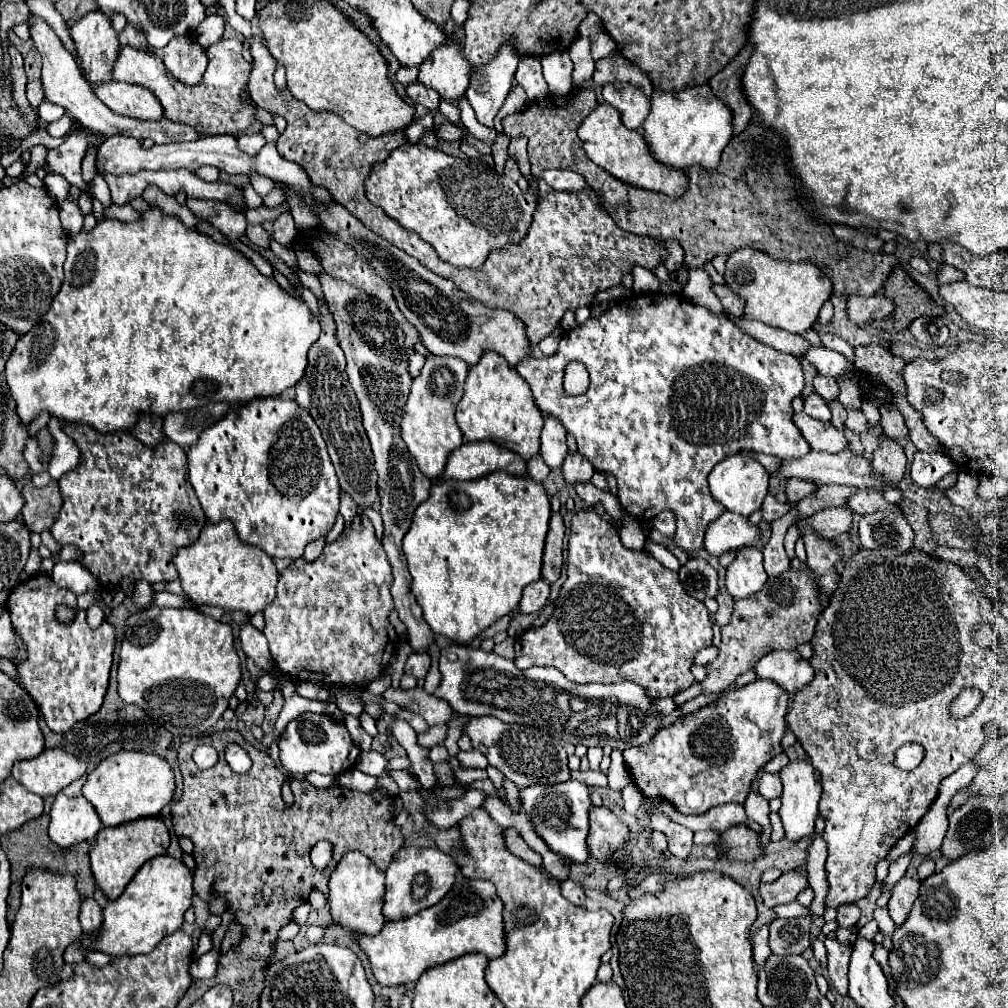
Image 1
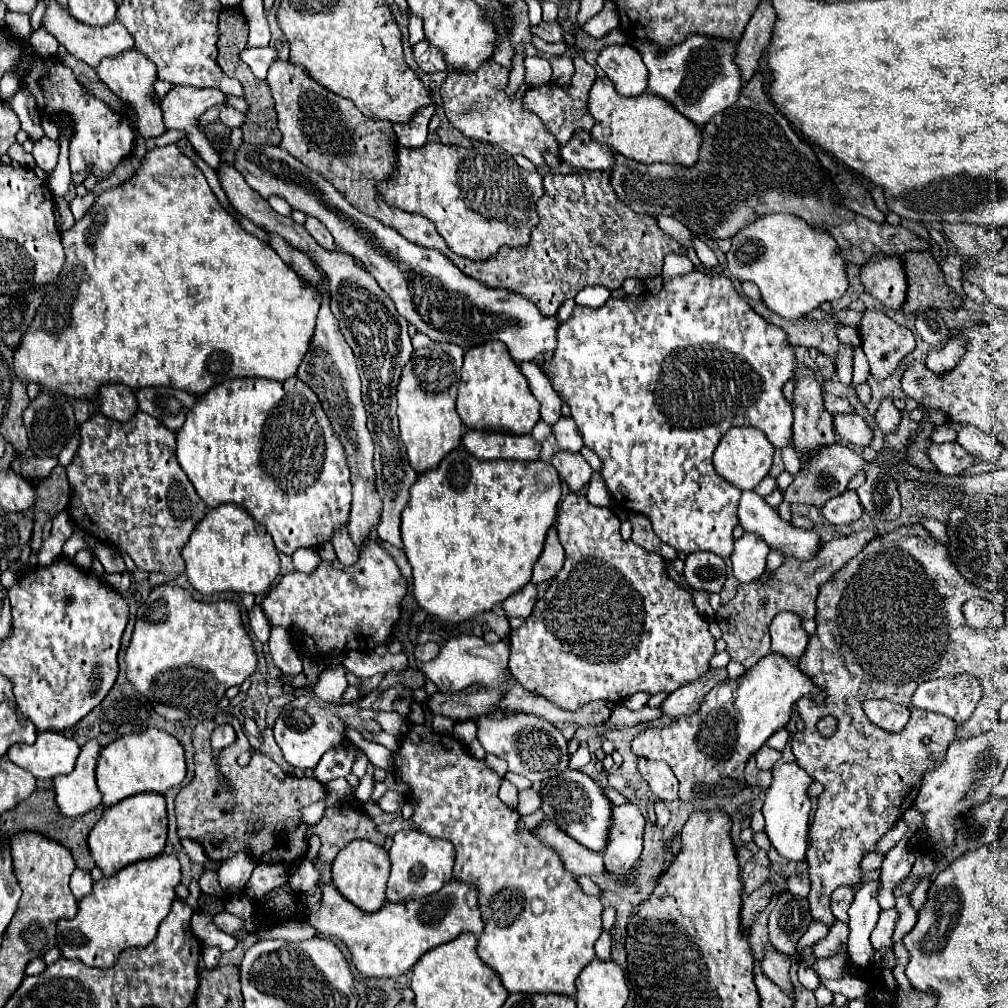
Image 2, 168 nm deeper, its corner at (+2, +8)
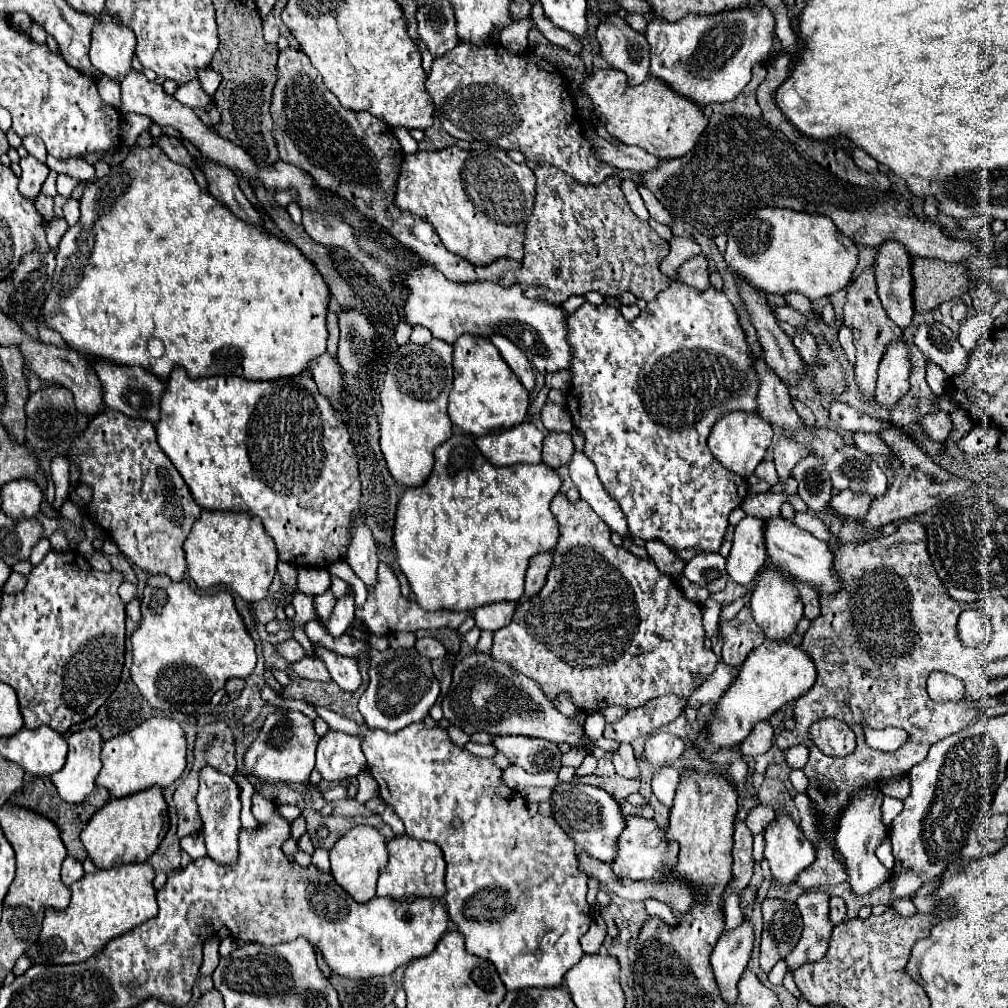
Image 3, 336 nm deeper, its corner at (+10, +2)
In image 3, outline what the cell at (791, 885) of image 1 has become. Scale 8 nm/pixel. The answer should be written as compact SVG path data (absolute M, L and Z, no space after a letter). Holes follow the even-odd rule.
M743 919L739 927L719 937L711 953L713 973L719 983L721 997L733 1003L737 999L737 981L747 967L753 951L753 923Z

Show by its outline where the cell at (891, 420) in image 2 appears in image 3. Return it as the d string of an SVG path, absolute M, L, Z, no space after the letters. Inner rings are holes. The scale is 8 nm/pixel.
M903 341L889 347L881 365L875 397L881 407L893 409L909 391L909 351Z

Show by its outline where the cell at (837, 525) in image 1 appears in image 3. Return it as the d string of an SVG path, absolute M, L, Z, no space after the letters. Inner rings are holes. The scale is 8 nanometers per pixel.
M841 491L837 495L831 497L829 501L829 509L841 517L841 519L863 519L869 505L871 505L871 497L863 495L863 493L853 493L853 491Z

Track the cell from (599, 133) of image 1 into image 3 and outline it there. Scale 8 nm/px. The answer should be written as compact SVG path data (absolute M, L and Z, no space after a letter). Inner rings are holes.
M599 69L585 77L581 91L591 99L595 115L601 117L611 137L623 145L641 147L663 161L689 153L705 129L701 109L697 109L691 101L683 101L683 97L677 97L677 93L673 93L667 85L661 85L661 81L653 81L653 77L637 87L627 87L621 71Z

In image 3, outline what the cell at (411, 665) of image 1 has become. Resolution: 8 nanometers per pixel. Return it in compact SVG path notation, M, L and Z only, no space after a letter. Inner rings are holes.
M423 637L423 639L417 639L415 643L415 651L427 659L443 659L445 657L445 647L437 641L437 639L431 639L431 637Z

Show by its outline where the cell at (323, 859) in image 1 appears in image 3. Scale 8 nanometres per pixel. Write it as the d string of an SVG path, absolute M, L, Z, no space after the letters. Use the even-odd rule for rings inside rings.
M279 805L277 811L283 819L287 819L287 823L293 823L301 815L301 809L297 809L295 805Z

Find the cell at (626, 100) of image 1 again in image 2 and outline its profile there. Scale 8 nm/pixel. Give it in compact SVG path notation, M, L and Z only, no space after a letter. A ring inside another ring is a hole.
M609 45L597 57L599 67L615 83L621 95L635 97L647 89L647 67L641 53L631 45Z

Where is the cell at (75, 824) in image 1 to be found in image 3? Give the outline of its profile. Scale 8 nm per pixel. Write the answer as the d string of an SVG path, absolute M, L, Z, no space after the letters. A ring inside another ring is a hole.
M83 729L67 737L69 757L51 781L65 803L79 805L95 789L95 775L101 771L101 737L95 729Z

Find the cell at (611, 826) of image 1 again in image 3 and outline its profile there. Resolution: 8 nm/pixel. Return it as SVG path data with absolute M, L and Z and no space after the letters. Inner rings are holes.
M635 815L625 817L625 829L621 831L617 839L617 857L611 863L611 869L617 877L647 879L647 881L665 879L671 875L669 869L675 859L677 859L677 845L665 839L665 833L657 827L655 821L645 819L645 817L635 817Z

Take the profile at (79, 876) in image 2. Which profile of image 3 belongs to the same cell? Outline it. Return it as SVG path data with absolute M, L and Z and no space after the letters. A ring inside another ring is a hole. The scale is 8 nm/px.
M67 857L65 861L63 861L63 869L61 869L61 881L63 881L63 885L65 887L71 887L75 881L79 881L79 879L83 879L83 865L77 861L77 859L73 859L73 857Z

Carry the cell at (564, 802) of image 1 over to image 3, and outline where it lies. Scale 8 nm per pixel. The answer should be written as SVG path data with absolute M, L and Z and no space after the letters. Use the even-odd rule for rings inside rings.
M563 783L555 787L551 795L551 809L553 809L553 819L557 825L571 835L571 839L591 857L611 863L613 853L617 847L617 837L623 829L625 817L621 813L619 803L603 789L583 785L583 783Z

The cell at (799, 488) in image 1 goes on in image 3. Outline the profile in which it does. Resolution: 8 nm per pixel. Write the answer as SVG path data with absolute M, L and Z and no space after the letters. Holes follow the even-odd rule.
M765 461L761 463L761 467L755 469L755 475L761 479L761 481L767 481L769 485L777 485L779 479L777 479L777 471L775 471L775 465L771 461Z

